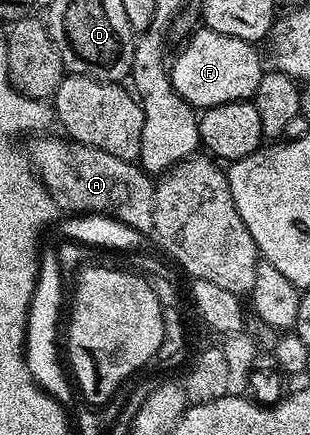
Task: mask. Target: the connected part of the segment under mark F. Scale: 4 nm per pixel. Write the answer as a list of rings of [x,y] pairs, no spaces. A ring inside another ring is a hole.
[[[200,29],[199,38],[191,42],[191,46],[183,46],[169,62],[171,87],[191,106],[200,111],[213,108],[217,104],[245,102],[254,99],[257,84],[261,84],[261,76],[265,65],[252,43],[237,40],[237,36],[225,36],[221,32]]]

